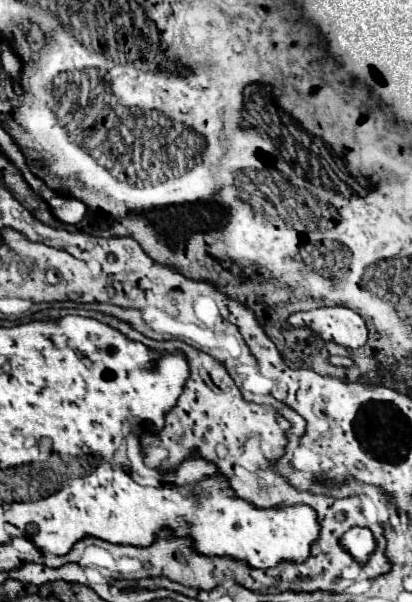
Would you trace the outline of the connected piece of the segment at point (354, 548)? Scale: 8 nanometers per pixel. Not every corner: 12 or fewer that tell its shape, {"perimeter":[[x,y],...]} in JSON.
{"perimeter":[[349,529],[341,545],[365,563],[375,541],[369,529]]}

